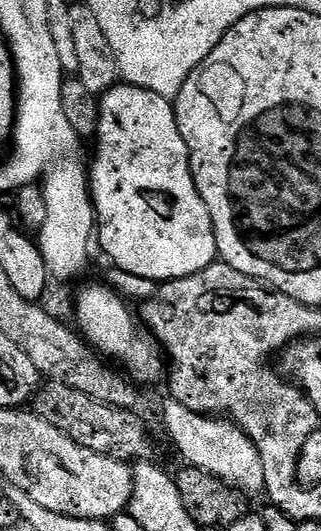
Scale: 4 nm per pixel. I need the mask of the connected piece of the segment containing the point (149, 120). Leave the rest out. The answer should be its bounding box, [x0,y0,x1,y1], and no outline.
[89,82,219,282]

